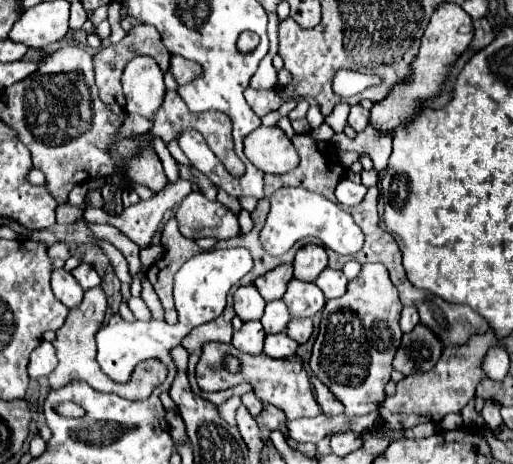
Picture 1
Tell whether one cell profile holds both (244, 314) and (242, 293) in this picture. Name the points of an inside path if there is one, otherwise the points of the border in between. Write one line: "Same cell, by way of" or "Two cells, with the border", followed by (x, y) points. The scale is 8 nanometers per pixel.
Same cell, by way of (244, 304)

